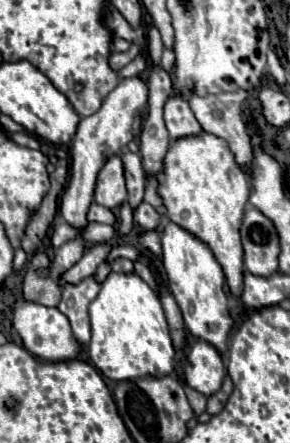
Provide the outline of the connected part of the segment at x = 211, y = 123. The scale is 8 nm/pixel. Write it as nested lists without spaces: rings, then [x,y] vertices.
[[[235,91],[235,93],[219,93],[219,95],[193,95],[193,99],[189,99],[189,107],[193,111],[193,115],[197,117],[197,121],[201,123],[201,127],[207,133],[213,133],[217,137],[223,137],[231,151],[235,153],[237,163],[249,171],[249,163],[253,159],[253,151],[251,151],[251,141],[249,141],[249,131],[247,131],[247,123],[243,119],[241,113],[241,105],[245,101],[247,93],[245,91]]]

